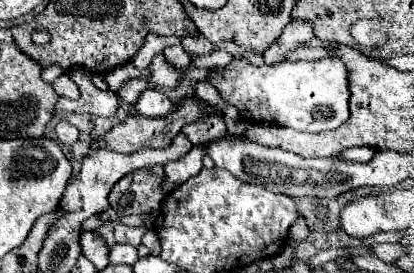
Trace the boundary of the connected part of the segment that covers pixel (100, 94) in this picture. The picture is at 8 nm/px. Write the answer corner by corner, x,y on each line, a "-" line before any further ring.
72,69
70,79
78,85
80,97
76,101
60,97
56,107
54,107
54,117
66,117
72,113
90,113
90,115
100,115
100,117
114,117
116,107
118,107
118,97
112,89
100,91
90,79
90,73
84,69

